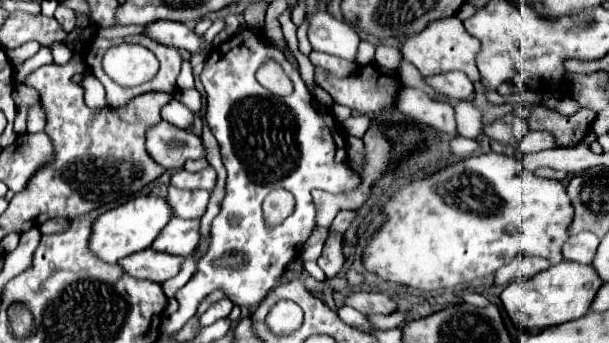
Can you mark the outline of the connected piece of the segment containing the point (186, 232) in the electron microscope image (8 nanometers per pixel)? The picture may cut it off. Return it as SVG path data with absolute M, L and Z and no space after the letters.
M171 218L171 222L159 232L159 238L155 238L151 248L173 256L187 256L197 246L197 242L199 242L199 220Z

